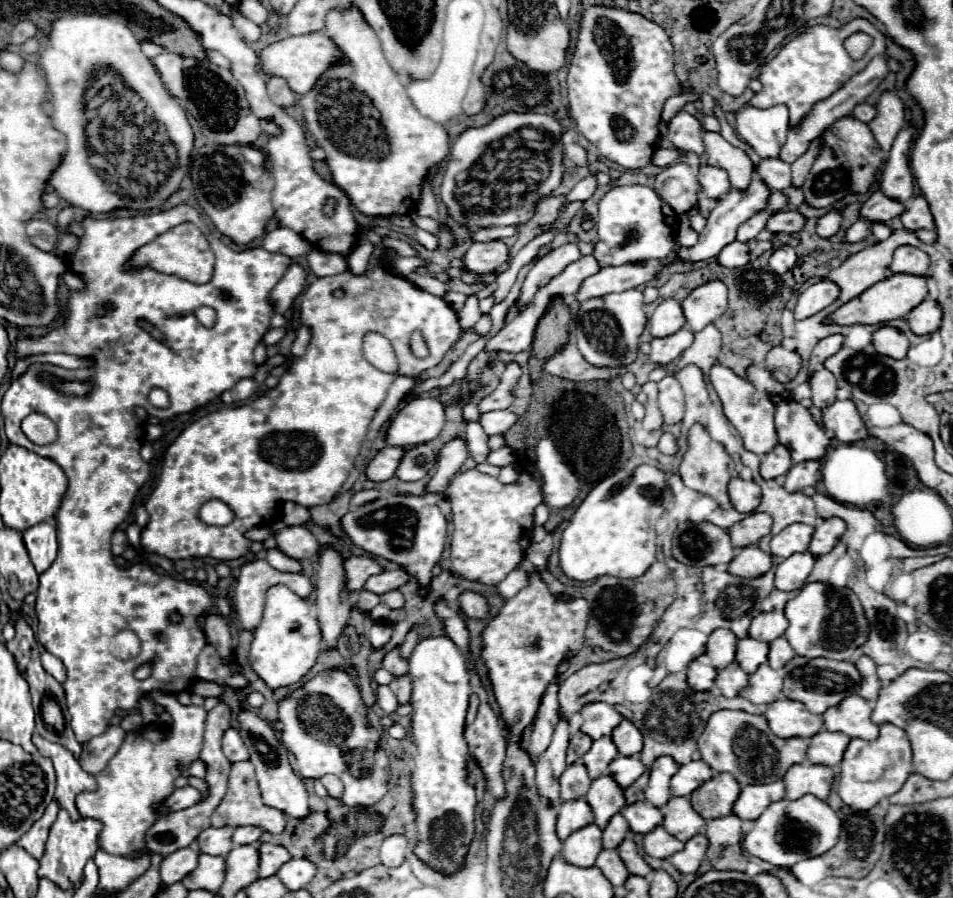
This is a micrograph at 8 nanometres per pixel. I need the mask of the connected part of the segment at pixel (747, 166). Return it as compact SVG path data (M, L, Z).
M704 132L704 146L708 152L708 164L724 168L728 172L734 190L746 190L754 180L754 164L740 148L734 148L720 134Z

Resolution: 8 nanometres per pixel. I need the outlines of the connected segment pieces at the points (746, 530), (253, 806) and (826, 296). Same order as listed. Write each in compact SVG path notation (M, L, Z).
M748 514L742 522L730 528L730 540L734 548L758 546L760 538L768 536L772 528L772 518L768 514Z
M242 760L242 762L232 764L230 776L228 776L228 792L212 814L212 826L214 828L222 828L222 826L232 826L232 828L258 826L258 828L262 828L264 832L270 832L270 834L282 834L284 832L286 816L280 810L268 808L262 802L260 786L258 786L256 772L254 772L254 764L250 760Z
M830 280L816 282L806 292L800 294L798 306L794 310L794 318L802 320L808 316L814 316L820 310L824 310L826 306L830 306L832 302L836 302L838 296L840 296L840 288L834 282L830 282Z

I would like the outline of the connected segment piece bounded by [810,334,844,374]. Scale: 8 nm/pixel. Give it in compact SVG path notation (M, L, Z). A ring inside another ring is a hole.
M832 334L832 336L822 338L816 344L814 352L812 352L812 358L810 358L810 374L812 374L812 370L818 368L818 364L824 364L826 358L830 358L832 354L836 354L842 348L842 342L844 342L844 338L840 334Z

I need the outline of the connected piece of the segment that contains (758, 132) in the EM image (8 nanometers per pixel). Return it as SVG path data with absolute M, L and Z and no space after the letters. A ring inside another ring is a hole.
M772 106L766 110L742 108L736 112L736 132L760 158L778 158L788 134L788 110Z

